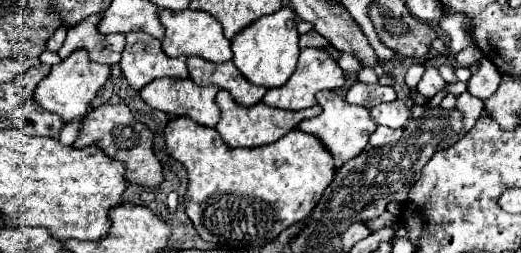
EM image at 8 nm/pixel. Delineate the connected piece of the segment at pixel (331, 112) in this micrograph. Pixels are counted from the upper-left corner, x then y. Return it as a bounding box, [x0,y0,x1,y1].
[299,91,375,161]

